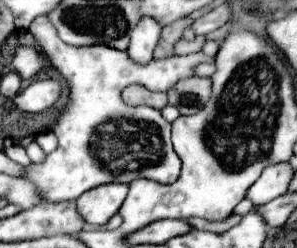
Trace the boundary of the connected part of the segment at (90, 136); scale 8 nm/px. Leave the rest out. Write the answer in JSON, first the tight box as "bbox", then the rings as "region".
{"bbox":[23,16,213,202],"region":[[[37,16],[31,22],[29,32],[41,46],[41,54],[45,54],[45,58],[69,86],[69,102],[61,110],[59,118],[51,124],[51,132],[59,138],[57,150],[47,154],[43,162],[29,164],[23,172],[23,178],[37,188],[43,202],[75,200],[79,194],[107,182],[129,184],[135,178],[151,178],[161,184],[175,182],[181,172],[181,160],[171,146],[171,124],[161,116],[159,110],[123,104],[121,90],[131,84],[141,84],[151,90],[165,92],[177,80],[193,76],[195,64],[213,58],[197,52],[189,56],[151,60],[145,66],[139,66],[125,52],[115,48],[101,44],[75,48],[65,44],[45,16]]]}

